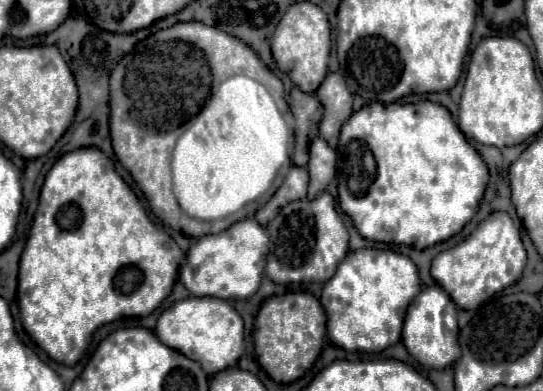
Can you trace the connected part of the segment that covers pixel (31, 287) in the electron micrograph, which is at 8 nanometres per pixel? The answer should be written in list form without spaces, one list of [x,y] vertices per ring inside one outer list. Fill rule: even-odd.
[[[77,148],[73,152],[67,152],[65,156],[61,156],[53,168],[49,170],[49,174],[45,176],[45,184],[41,188],[41,196],[39,196],[39,208],[37,208],[37,214],[35,214],[35,220],[33,220],[33,226],[31,226],[31,232],[29,232],[29,240],[25,244],[25,250],[23,250],[23,256],[21,256],[21,266],[19,266],[19,288],[17,288],[17,298],[19,298],[19,308],[21,308],[21,320],[23,320],[23,326],[27,330],[27,334],[31,336],[31,340],[41,348],[45,350],[55,362],[59,364],[65,364],[65,366],[75,366],[81,356],[85,354],[87,346],[91,344],[91,338],[93,338],[93,332],[103,326],[103,324],[109,324],[121,316],[147,316],[151,314],[169,294],[171,294],[171,286],[175,284],[178,278],[179,262],[183,260],[183,252],[181,248],[173,242],[173,238],[161,228],[157,228],[147,212],[143,210],[143,206],[139,204],[137,196],[133,194],[133,190],[123,182],[123,178],[115,172],[115,166],[113,162],[99,150],[99,148]]]

